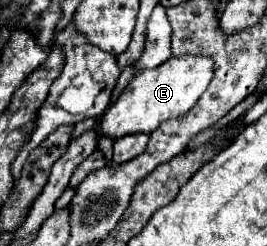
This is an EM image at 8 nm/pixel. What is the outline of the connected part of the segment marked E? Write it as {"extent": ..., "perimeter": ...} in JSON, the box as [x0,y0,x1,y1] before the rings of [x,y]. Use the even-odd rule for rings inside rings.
{"extent":[100,55,214,139],"perimeter":[[[204,55],[170,57],[156,69],[138,73],[130,85],[120,93],[118,101],[104,113],[100,133],[118,139],[132,133],[152,133],[162,121],[174,119],[190,111],[214,77],[214,61]],[[190,83],[190,85],[188,85]]]}

